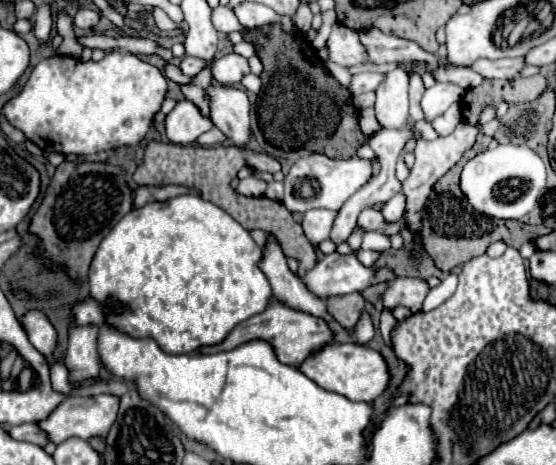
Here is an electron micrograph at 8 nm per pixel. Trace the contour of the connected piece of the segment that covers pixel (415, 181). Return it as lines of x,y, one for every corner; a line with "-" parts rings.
461,122
457,124
457,128
449,134
449,136
439,136
435,140
417,140
417,148
415,148
415,166
411,170
411,174
407,176
407,180
403,180
403,194
407,198
405,204
405,212
403,212
403,220
409,228
409,232
413,234
413,242
411,242
411,250
409,254
413,258
419,258
423,254
423,238
421,238
421,226
423,226
423,206
435,186
435,182
451,168
455,166
455,162
463,156
465,150
469,150
475,142
475,136
479,134
477,124
467,124

